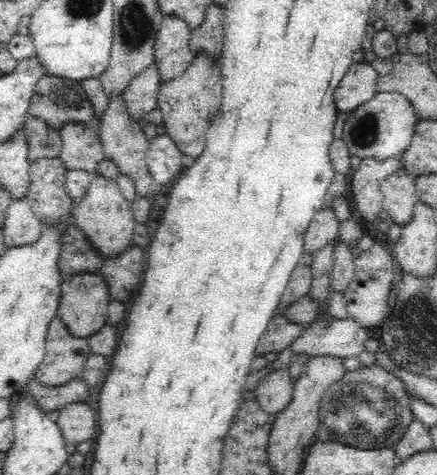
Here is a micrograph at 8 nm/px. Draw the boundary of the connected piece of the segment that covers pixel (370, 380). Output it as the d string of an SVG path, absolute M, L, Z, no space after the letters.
M366 366L348 371L326 389L320 403L320 416L317 439L340 441L360 449L394 447L414 419L411 398L402 380L382 367Z

